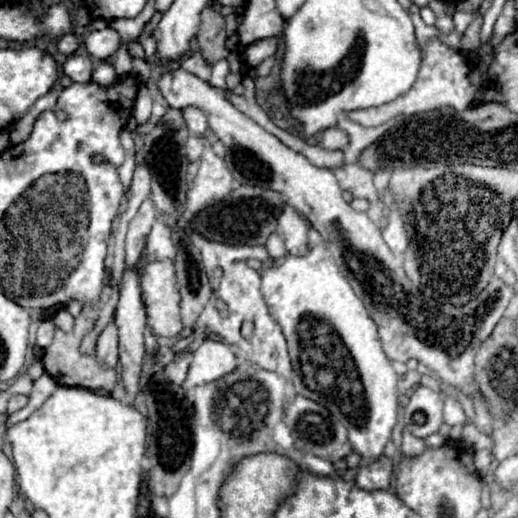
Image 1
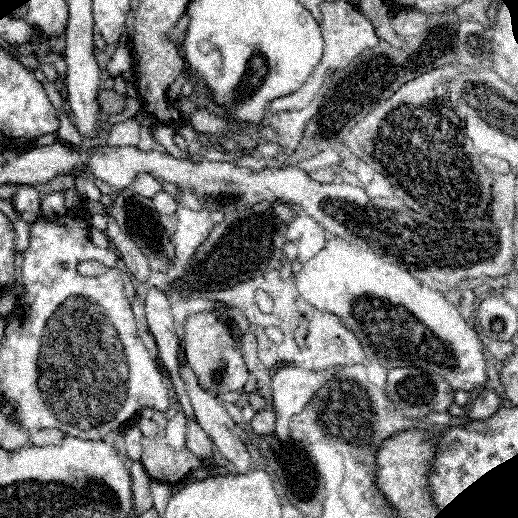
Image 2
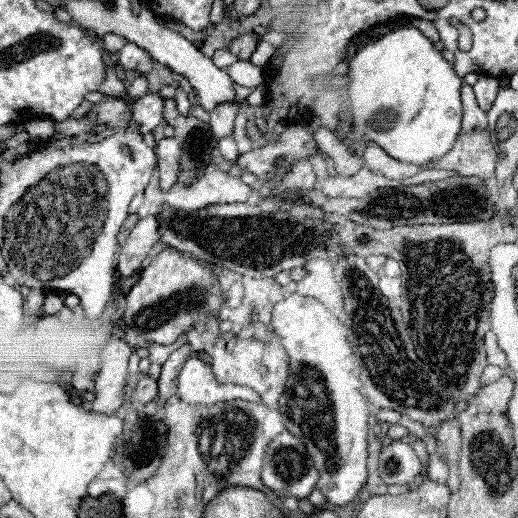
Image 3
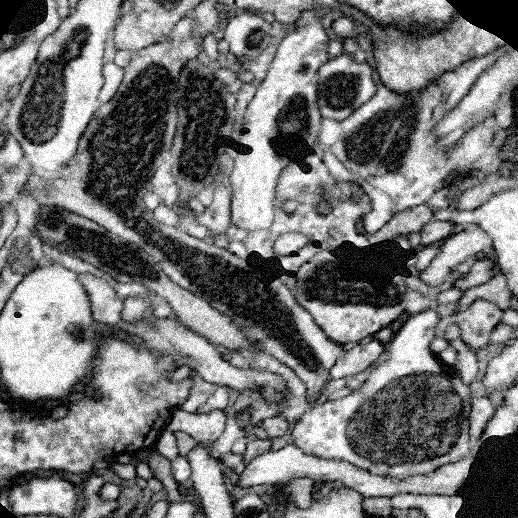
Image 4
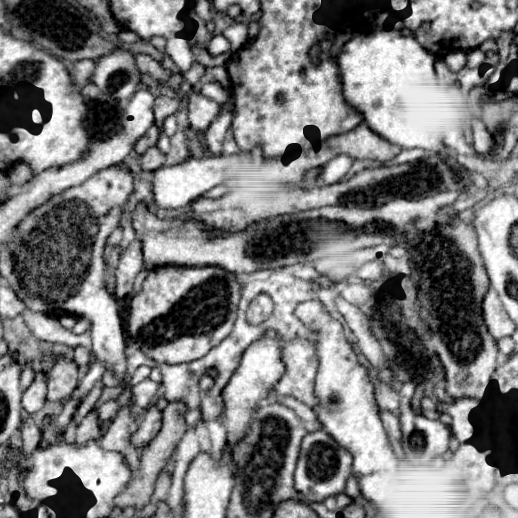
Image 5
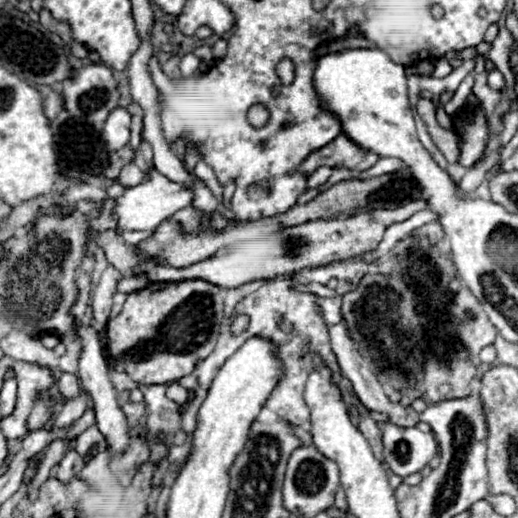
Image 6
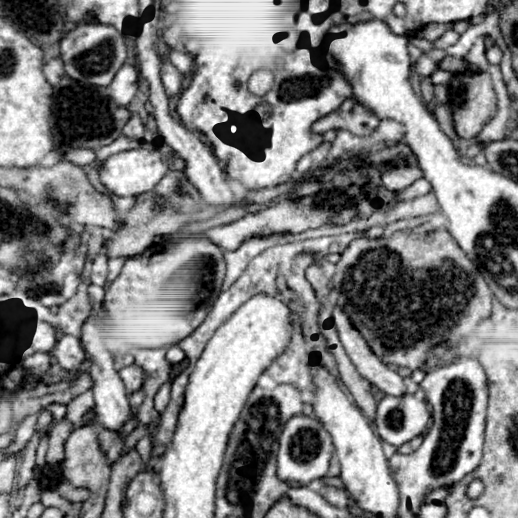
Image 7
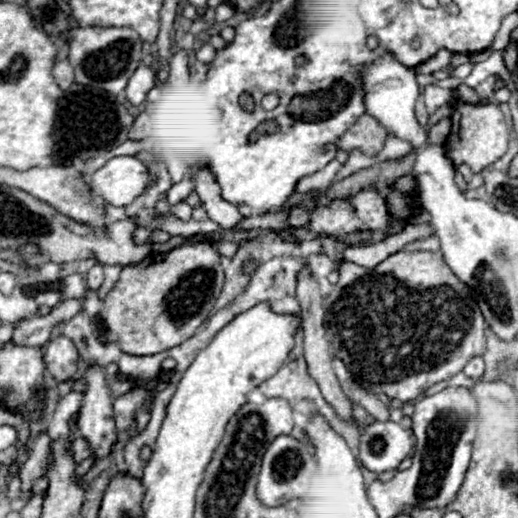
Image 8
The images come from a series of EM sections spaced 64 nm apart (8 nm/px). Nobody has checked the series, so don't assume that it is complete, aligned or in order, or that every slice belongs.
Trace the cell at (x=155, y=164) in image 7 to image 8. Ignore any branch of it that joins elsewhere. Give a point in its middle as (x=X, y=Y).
(x=123, y=179)

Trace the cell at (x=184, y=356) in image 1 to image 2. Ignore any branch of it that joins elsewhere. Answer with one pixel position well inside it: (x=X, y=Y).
(x=264, y=422)

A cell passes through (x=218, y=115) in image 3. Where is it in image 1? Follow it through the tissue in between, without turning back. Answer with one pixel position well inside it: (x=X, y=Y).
(x=195, y=120)

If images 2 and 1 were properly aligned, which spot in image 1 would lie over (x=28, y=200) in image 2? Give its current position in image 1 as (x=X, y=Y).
(x=82, y=69)

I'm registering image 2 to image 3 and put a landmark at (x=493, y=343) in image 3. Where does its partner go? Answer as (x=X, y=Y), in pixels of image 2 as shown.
(x=488, y=164)

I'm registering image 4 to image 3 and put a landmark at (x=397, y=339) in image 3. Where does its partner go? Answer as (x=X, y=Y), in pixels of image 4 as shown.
(x=183, y=141)

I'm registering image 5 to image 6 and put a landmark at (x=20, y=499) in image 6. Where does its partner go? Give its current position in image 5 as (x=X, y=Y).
(x=33, y=474)

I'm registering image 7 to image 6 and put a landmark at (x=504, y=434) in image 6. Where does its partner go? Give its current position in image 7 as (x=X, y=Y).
(x=499, y=406)

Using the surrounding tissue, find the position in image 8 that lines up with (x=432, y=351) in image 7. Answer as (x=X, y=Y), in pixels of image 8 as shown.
(x=420, y=380)

